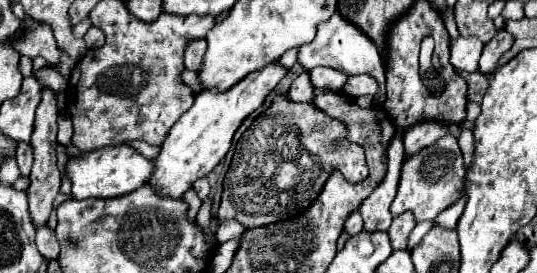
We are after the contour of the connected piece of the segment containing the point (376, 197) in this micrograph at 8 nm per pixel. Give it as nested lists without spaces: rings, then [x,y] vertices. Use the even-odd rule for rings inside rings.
[[[395,134],[393,140],[389,142],[389,170],[385,180],[371,192],[369,198],[363,200],[359,206],[361,218],[363,218],[363,228],[367,232],[377,232],[377,230],[389,230],[391,226],[391,202],[397,194],[399,186],[399,176],[401,176],[401,164],[405,158],[405,148],[403,148],[403,136]]]

